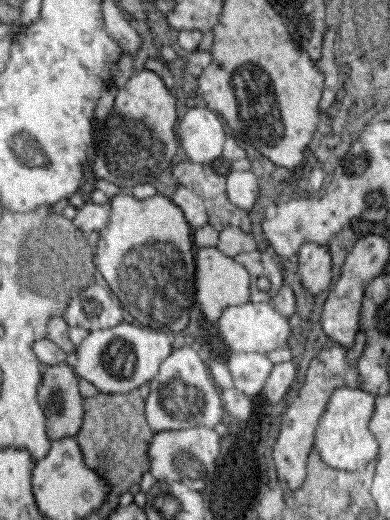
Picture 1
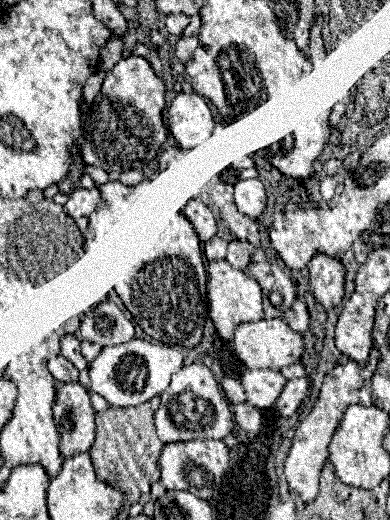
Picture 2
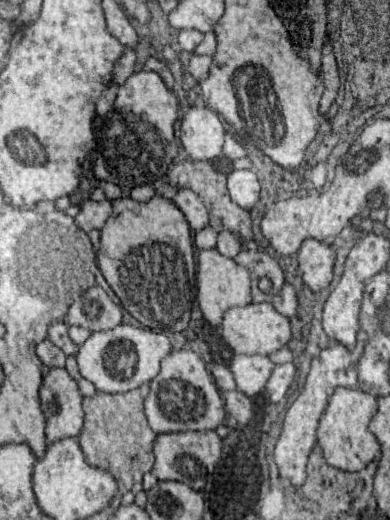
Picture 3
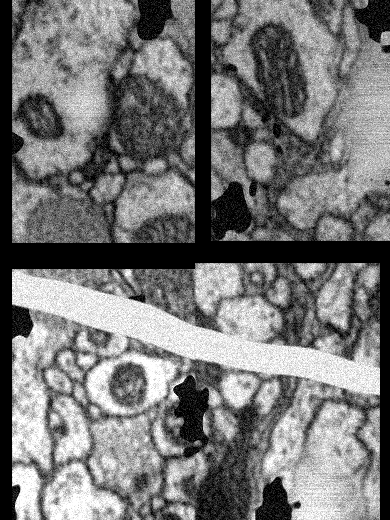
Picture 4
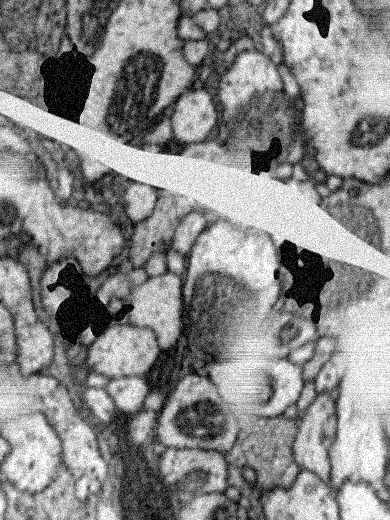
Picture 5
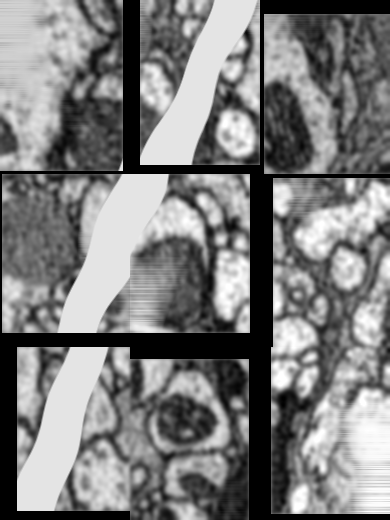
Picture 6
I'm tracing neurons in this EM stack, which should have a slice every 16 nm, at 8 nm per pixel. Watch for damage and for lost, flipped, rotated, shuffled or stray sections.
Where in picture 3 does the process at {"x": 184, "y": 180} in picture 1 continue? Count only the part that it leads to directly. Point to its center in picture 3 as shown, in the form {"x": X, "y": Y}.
{"x": 199, "y": 176}

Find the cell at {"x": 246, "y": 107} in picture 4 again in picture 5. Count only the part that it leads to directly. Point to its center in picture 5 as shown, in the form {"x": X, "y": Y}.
{"x": 161, "y": 135}

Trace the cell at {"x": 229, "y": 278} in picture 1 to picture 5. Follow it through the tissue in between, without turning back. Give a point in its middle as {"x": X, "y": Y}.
{"x": 159, "y": 305}

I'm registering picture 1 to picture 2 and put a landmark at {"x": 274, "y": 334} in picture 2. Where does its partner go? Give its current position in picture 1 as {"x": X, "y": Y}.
{"x": 261, "y": 318}

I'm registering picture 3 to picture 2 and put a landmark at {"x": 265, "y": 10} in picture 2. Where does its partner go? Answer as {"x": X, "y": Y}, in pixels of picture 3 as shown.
{"x": 280, "y": 29}

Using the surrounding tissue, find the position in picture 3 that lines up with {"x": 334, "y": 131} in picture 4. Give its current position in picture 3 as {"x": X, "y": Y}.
{"x": 316, "y": 160}

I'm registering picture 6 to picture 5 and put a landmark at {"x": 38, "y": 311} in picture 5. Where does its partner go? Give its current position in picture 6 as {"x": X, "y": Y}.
{"x": 366, "y": 289}

